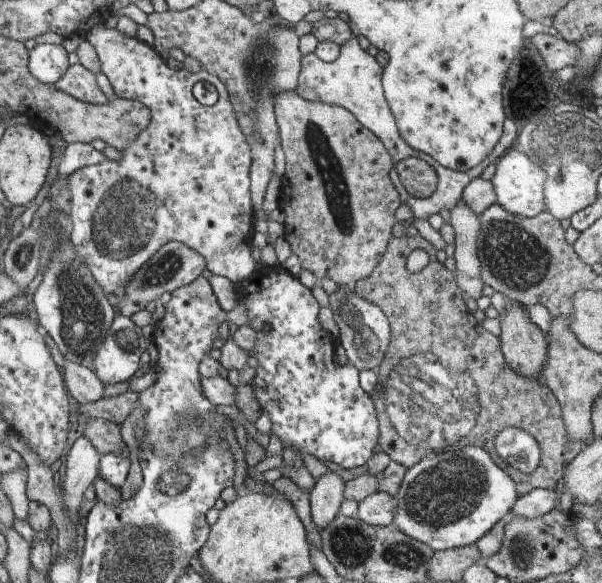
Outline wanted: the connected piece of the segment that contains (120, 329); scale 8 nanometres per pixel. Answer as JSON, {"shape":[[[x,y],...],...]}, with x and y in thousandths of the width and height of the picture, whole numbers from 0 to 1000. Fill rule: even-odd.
{"shape":[[[199,539],[159,604],[158,640],[171,660],[209,654],[231,633],[231,612],[248,583],[216,544]]]}

